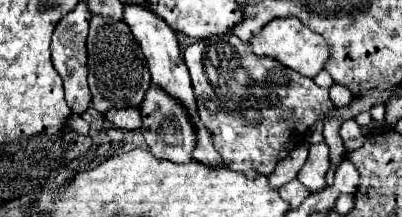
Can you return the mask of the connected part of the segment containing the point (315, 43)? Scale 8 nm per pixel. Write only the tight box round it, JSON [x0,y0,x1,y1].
[250,17,330,77]

